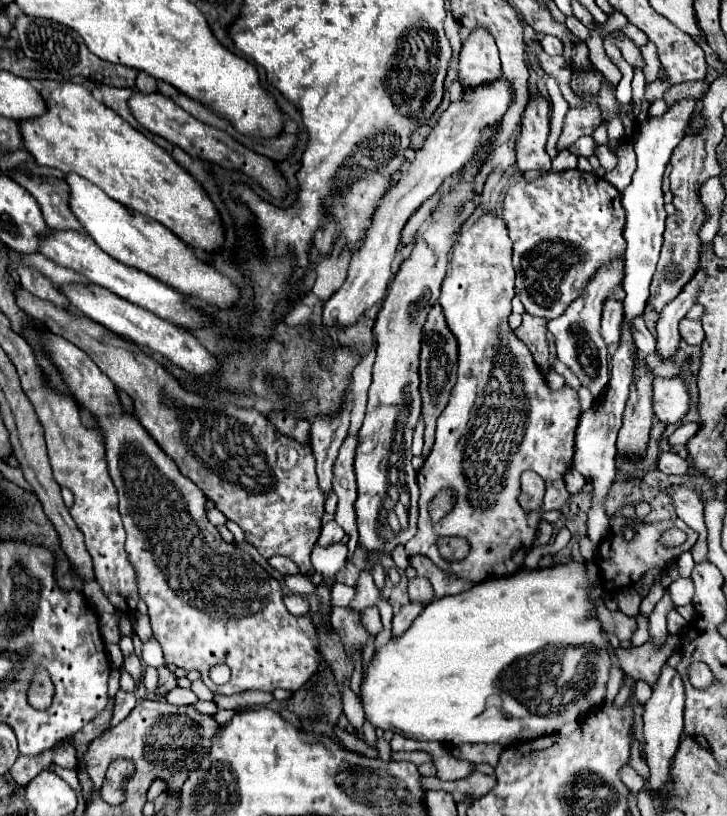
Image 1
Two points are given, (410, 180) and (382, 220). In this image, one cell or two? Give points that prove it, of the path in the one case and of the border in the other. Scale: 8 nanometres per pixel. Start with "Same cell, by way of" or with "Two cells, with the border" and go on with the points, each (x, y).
Same cell, by way of (382, 216)

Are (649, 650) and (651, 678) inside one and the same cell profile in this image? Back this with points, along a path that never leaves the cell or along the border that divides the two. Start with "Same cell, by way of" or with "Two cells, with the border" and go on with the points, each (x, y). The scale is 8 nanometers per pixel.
Same cell, by way of (640, 665)

